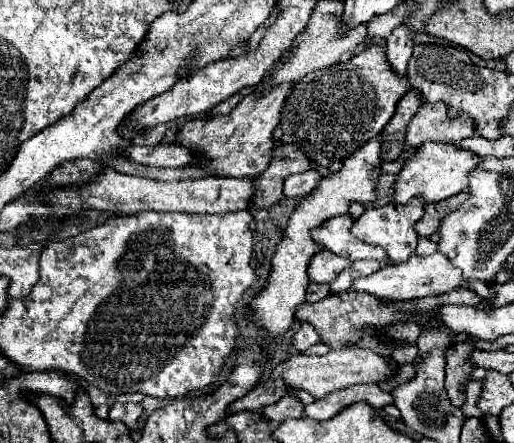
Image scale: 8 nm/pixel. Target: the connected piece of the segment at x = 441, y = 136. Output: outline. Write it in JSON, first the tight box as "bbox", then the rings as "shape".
{"bbox":[405,102,475,148],"shape":[[[441,102],[421,104],[417,114],[411,118],[405,144],[411,148],[419,148],[423,142],[459,142],[475,134],[473,122],[467,114],[459,114],[453,122],[447,120],[447,108]]]}

